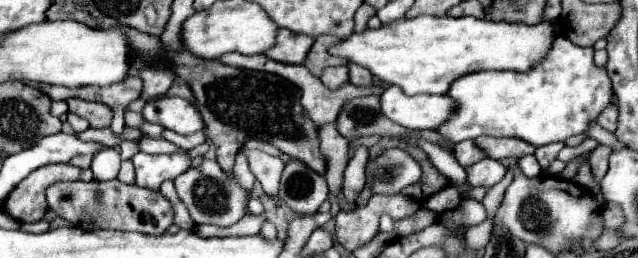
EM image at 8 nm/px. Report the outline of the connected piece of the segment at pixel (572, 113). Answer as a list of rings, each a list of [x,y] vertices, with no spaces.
[[[557,36],[551,50],[537,66],[527,72],[473,72],[457,78],[451,84],[449,96],[455,98],[453,116],[437,128],[437,132],[451,144],[463,140],[475,140],[477,136],[495,138],[519,138],[535,148],[563,142],[569,136],[581,134],[599,116],[599,112],[611,104],[611,80],[605,68],[597,68],[593,62],[593,48],[579,48],[565,36]]]

